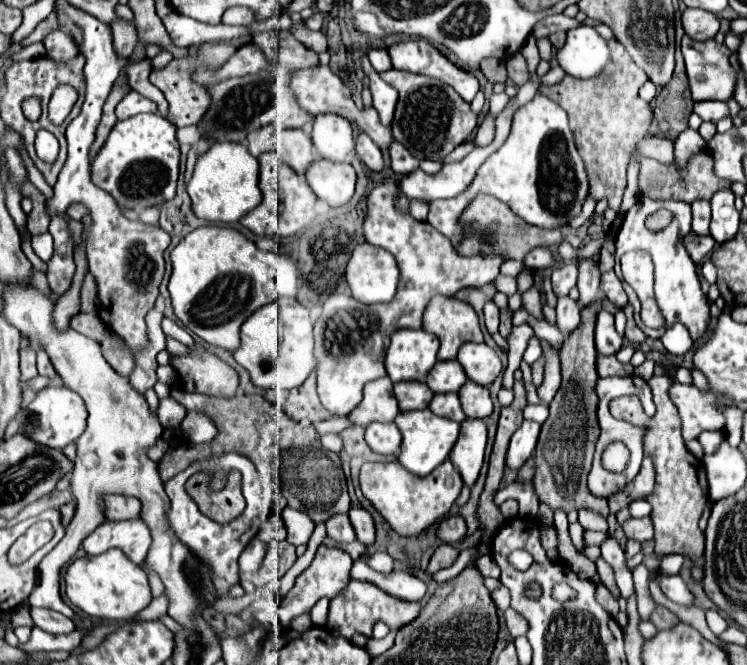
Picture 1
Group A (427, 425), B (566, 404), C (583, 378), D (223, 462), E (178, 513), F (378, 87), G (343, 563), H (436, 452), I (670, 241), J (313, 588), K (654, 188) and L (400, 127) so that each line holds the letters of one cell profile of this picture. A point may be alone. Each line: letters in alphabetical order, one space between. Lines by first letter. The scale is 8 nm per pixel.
A H
B C
D E
F
G J
I
K
L

